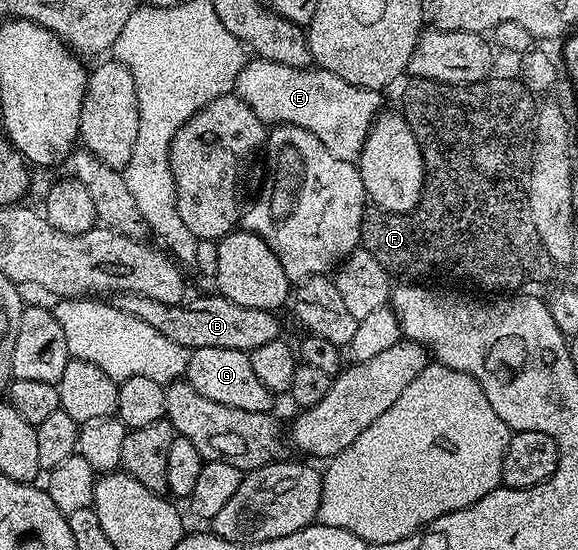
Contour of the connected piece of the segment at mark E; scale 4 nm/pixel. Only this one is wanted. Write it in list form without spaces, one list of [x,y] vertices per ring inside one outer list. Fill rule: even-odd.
[[[258,57],[243,66],[233,91],[263,119],[264,124],[292,123],[301,129],[309,129],[333,157],[341,157],[341,161],[350,163],[358,160],[371,124],[384,106],[384,96],[380,92],[349,85],[349,81],[341,81],[341,77],[328,71],[290,67]]]

